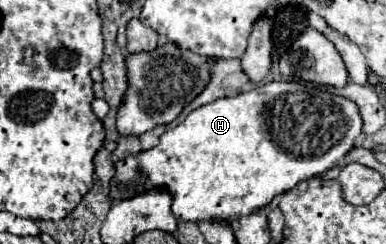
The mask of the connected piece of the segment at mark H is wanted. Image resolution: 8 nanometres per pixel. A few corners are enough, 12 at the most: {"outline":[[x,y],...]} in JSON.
{"outline":[[272,81],[116,161],[108,197],[236,221],[338,165],[352,101]]}

